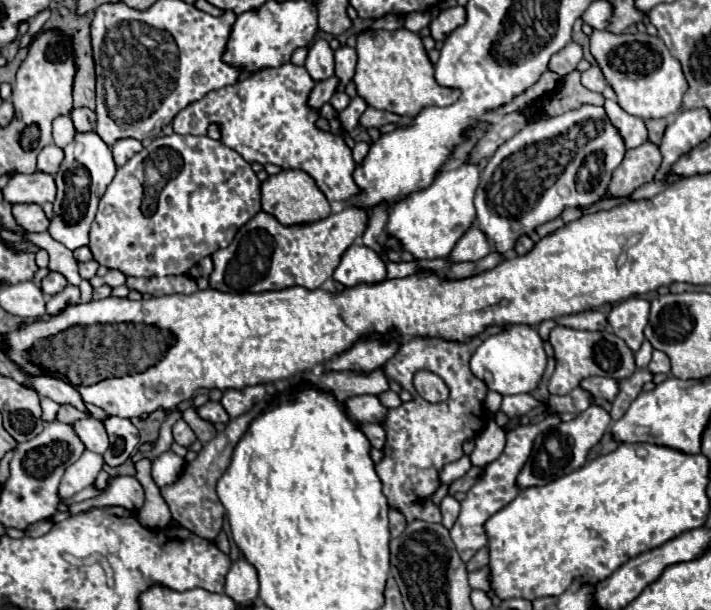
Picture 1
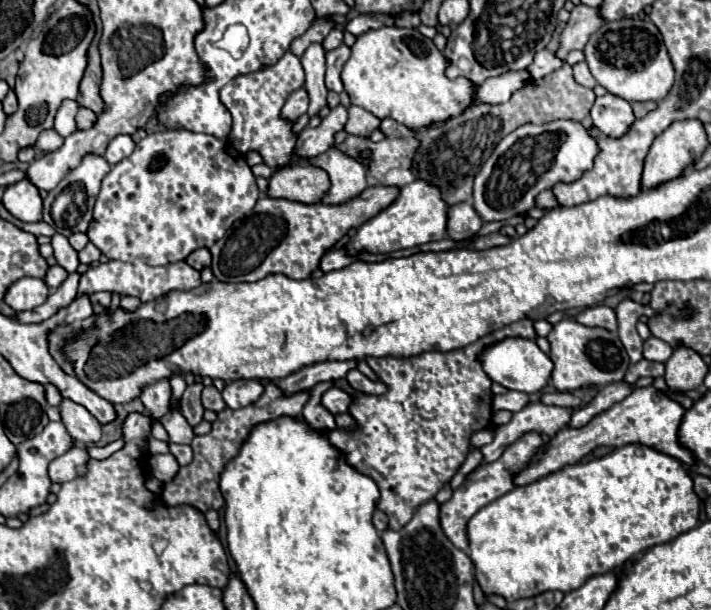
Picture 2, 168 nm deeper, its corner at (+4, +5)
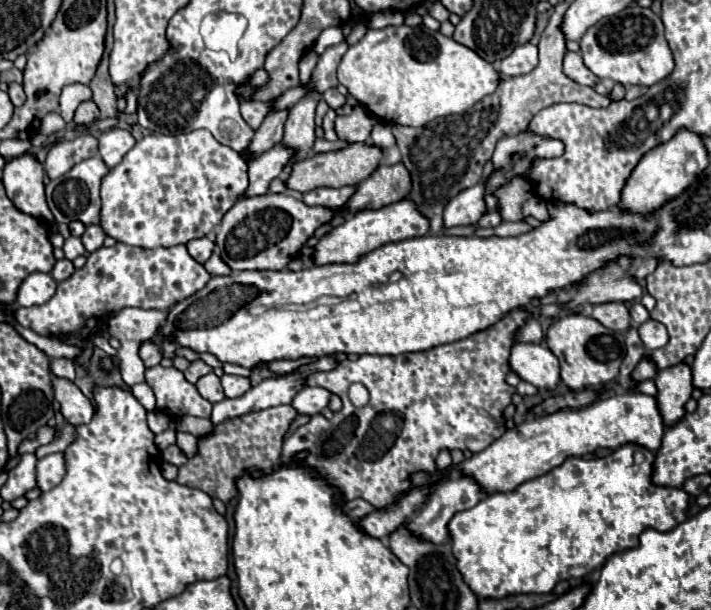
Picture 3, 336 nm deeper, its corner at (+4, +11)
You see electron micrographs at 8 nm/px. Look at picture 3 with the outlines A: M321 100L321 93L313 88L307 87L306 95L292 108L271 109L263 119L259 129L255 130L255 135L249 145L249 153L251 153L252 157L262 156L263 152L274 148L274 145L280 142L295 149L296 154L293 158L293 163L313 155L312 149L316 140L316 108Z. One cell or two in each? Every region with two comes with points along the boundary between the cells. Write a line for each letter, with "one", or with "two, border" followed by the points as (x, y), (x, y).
A: two, border (290, 108), (283, 125), (282, 141)

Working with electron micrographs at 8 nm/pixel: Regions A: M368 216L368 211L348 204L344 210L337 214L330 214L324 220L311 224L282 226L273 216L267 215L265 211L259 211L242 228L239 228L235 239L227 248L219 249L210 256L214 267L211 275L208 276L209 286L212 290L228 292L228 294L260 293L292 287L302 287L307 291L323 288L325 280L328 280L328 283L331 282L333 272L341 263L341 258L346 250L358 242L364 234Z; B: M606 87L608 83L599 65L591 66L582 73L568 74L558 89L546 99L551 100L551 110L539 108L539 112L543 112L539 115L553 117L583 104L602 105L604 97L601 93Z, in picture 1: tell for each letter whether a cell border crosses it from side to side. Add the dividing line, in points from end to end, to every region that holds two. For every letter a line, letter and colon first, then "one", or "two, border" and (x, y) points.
A: one
B: two, border (580, 73), (579, 80), (582, 85), (600, 93)

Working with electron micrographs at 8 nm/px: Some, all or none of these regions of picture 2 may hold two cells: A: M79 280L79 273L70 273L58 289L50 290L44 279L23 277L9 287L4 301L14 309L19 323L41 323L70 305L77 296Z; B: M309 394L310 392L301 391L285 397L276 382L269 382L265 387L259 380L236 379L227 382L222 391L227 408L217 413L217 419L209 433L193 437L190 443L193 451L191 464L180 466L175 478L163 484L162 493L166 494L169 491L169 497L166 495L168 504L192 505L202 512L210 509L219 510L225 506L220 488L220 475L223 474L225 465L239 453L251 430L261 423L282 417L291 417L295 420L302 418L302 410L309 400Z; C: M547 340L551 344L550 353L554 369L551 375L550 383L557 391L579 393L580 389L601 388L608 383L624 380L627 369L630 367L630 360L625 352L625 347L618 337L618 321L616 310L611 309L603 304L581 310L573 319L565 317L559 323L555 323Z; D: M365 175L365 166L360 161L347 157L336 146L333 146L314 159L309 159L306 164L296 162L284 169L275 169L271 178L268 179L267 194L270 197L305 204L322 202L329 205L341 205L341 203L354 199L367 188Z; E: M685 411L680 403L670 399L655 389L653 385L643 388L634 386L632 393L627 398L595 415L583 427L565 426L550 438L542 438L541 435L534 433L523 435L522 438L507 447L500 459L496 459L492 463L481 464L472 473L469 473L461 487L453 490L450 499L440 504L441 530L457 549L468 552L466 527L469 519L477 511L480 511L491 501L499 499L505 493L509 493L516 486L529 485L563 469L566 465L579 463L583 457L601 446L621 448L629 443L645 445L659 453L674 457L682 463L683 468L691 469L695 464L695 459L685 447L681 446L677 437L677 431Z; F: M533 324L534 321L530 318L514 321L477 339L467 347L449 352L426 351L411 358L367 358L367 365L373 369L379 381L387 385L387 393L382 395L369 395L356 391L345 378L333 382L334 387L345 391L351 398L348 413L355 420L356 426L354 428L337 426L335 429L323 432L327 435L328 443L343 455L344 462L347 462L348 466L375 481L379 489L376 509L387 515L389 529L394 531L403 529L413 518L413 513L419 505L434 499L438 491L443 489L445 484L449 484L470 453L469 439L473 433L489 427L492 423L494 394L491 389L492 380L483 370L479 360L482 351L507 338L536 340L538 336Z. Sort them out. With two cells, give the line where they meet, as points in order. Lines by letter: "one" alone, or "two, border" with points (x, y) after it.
A: two, border (52, 290), (41, 304), (32, 309), (14, 312)
B: two, border (264, 387), (263, 392), (254, 402), (238, 408), (227, 408)
C: two, border (574, 319), (586, 326), (598, 326), (617, 332)
D: two, border (307, 162), (317, 164), (328, 174), (330, 186), (320, 201)
E: two, border (544, 438), (526, 465), (512, 477), (512, 483), (515, 486)
F: one

